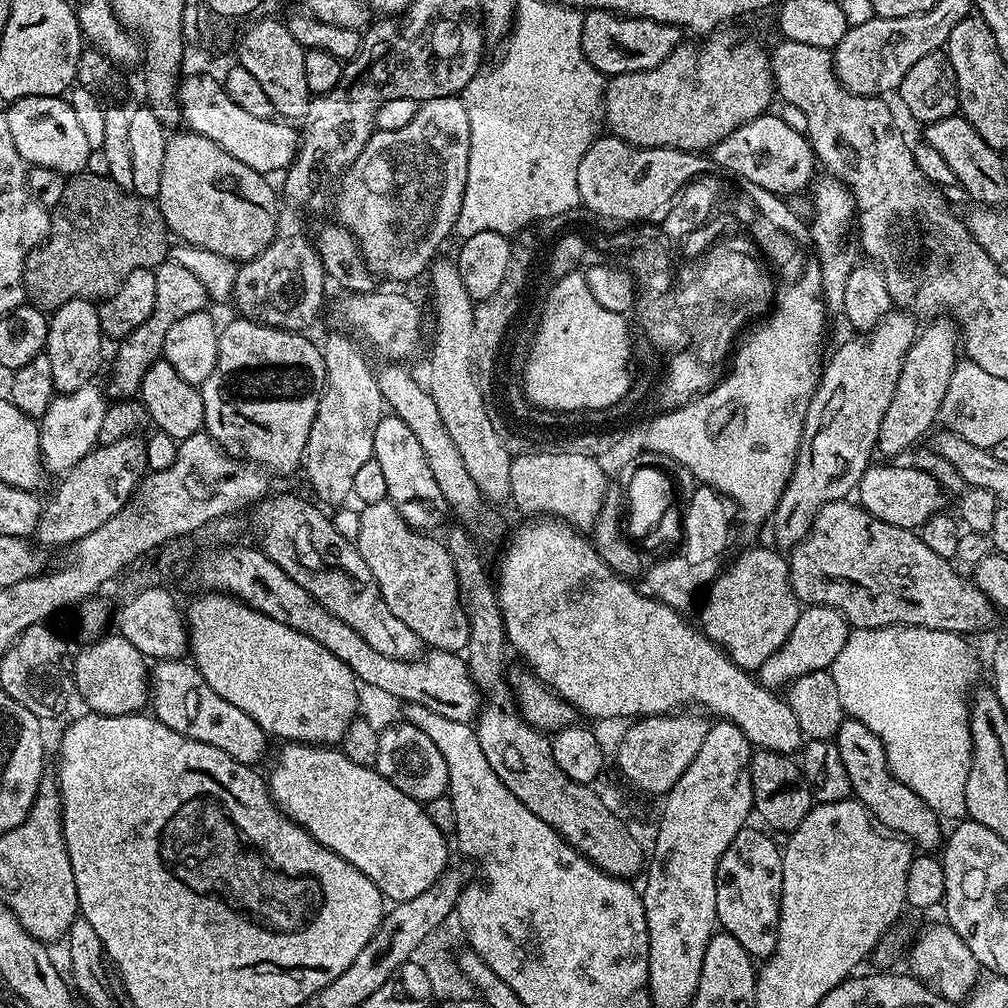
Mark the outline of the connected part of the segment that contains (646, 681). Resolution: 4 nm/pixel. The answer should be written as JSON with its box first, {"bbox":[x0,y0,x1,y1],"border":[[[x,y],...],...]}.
{"bbox":[498,518,806,756],"border":[[[528,518],[525,519],[525,521],[525,524],[520,524],[517,526],[517,528],[515,526],[514,531],[510,536],[510,539],[512,538],[512,545],[510,545],[508,548],[508,556],[504,556],[500,560],[500,584],[498,580],[498,599],[500,601],[500,616],[502,619],[504,619],[504,635],[506,637],[507,643],[510,645],[510,648],[512,643],[513,650],[525,660],[521,661],[527,665],[530,671],[532,671],[532,673],[534,673],[534,675],[536,675],[542,683],[551,688],[557,696],[561,696],[561,698],[565,700],[567,704],[571,704],[581,717],[593,716],[593,718],[596,720],[616,720],[619,718],[619,716],[632,716],[628,718],[639,718],[641,716],[662,716],[665,714],[675,713],[677,710],[683,709],[685,706],[692,706],[688,704],[697,704],[698,707],[705,708],[705,710],[700,709],[705,713],[713,712],[713,714],[716,715],[716,718],[719,718],[720,720],[728,720],[734,726],[738,726],[742,730],[742,734],[746,734],[749,744],[755,746],[757,749],[766,752],[781,752],[783,756],[792,756],[793,754],[799,753],[801,749],[803,749],[806,743],[806,738],[798,726],[798,718],[794,718],[794,712],[790,710],[788,701],[783,695],[777,694],[775,691],[773,691],[773,689],[765,688],[764,685],[760,683],[759,679],[752,677],[751,680],[751,678],[748,677],[751,675],[749,675],[745,669],[738,667],[738,665],[734,663],[734,661],[732,661],[731,658],[729,658],[727,654],[711,640],[711,638],[704,635],[703,631],[698,630],[695,623],[692,623],[693,625],[687,624],[687,622],[684,621],[682,617],[680,617],[683,615],[681,615],[677,609],[666,606],[661,600],[656,600],[653,596],[644,595],[643,591],[641,591],[637,585],[636,588],[634,585],[632,585],[635,583],[633,583],[631,579],[620,576],[614,570],[610,570],[610,566],[606,566],[606,562],[602,562],[602,558],[599,556],[599,554],[597,554],[595,548],[592,547],[592,541],[587,535],[578,534],[577,529],[573,528],[572,525],[565,524],[564,521],[555,518]]]}

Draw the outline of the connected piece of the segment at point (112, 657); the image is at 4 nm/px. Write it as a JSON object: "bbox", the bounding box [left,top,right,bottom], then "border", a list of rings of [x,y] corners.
{"bbox":[72,634,150,716],"border":[[[105,634],[83,645],[84,649],[74,656],[72,677],[76,679],[74,689],[77,697],[84,699],[88,712],[97,712],[103,716],[131,716],[145,711],[150,700],[150,664],[145,657],[126,638],[119,634]]]}

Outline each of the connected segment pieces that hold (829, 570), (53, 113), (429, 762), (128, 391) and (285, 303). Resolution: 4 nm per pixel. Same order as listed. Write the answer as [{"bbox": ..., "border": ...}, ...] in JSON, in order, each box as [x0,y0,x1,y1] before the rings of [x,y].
[{"bbox":[788,499,998,632],"border":[[[851,499],[822,505],[808,533],[791,549],[788,577],[792,593],[801,605],[821,604],[838,610],[852,628],[929,628],[943,632],[984,632],[996,620],[998,609],[978,590],[976,584],[952,569],[952,560],[943,560],[911,528],[890,526],[874,518]]]},{"bbox":[6,96,93,174],"border":[[[64,96],[18,98],[7,105],[6,111],[14,146],[18,154],[22,154],[25,164],[65,174],[85,171],[93,148],[90,142],[86,142],[86,133],[82,130],[71,103]]]},{"bbox":[375,722,448,802],"border":[[[407,722],[392,724],[389,728],[381,727],[378,738],[378,758],[375,769],[381,772],[402,794],[410,794],[410,798],[421,802],[427,802],[430,798],[438,798],[445,795],[448,790],[448,771],[446,770],[446,758],[442,758],[438,746],[430,742],[418,726]]]},{"bbox":[106,259,210,398],"border":[[[167,259],[163,264],[155,268],[157,293],[154,294],[154,310],[150,312],[150,318],[138,326],[129,336],[119,341],[116,357],[112,360],[112,385],[107,385],[106,392],[112,398],[132,398],[140,391],[140,383],[150,370],[150,366],[155,360],[161,359],[166,342],[166,333],[178,318],[186,318],[186,314],[205,311],[209,307],[210,301],[206,294],[206,286],[190,274],[183,266]]]},{"bbox":[231,208,326,333],"border":[[[288,208],[279,213],[276,226],[276,236],[252,260],[245,260],[236,271],[236,281],[232,284],[231,303],[241,317],[245,320],[253,320],[255,324],[265,324],[267,328],[281,328],[287,332],[303,333],[320,316],[320,307],[324,304],[324,284],[326,277],[322,258],[318,254],[313,237],[304,233],[304,220],[296,208]]]}]

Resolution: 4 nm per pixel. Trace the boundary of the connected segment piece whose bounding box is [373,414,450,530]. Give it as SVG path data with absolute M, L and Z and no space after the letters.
M384 414L378 422L374 435L373 457L382 465L382 475L386 478L388 501L395 506L402 519L417 530L436 530L449 515L449 508L438 485L434 482L433 471L426 462L421 443L402 418Z

